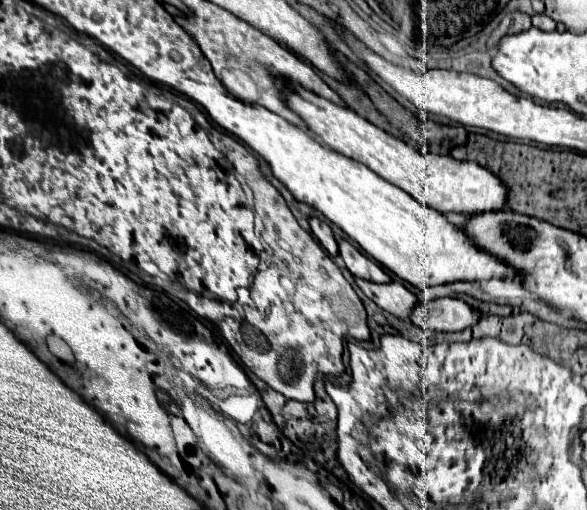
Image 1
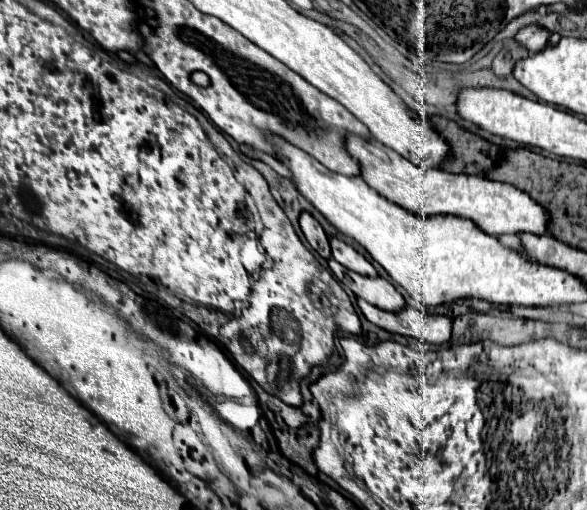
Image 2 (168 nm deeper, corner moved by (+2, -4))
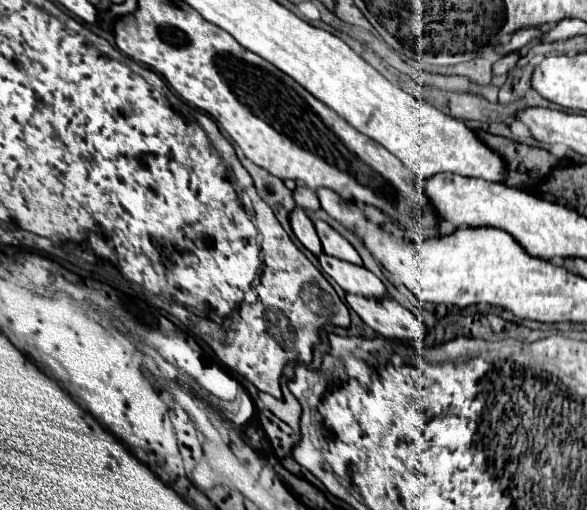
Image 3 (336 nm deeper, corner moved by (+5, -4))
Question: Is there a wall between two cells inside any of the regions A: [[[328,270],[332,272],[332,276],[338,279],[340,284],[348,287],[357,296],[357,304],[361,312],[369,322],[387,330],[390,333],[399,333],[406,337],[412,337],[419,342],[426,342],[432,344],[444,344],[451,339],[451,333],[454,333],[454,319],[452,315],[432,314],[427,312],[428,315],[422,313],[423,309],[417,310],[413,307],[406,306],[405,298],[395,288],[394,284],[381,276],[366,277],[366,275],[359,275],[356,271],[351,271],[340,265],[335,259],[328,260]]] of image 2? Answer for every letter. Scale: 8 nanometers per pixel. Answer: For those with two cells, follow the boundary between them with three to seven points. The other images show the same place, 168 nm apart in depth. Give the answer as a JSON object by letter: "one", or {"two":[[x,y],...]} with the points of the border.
{"A":{"two":[[357,298],[360,297],[371,304],[392,312],[405,306]]}}

